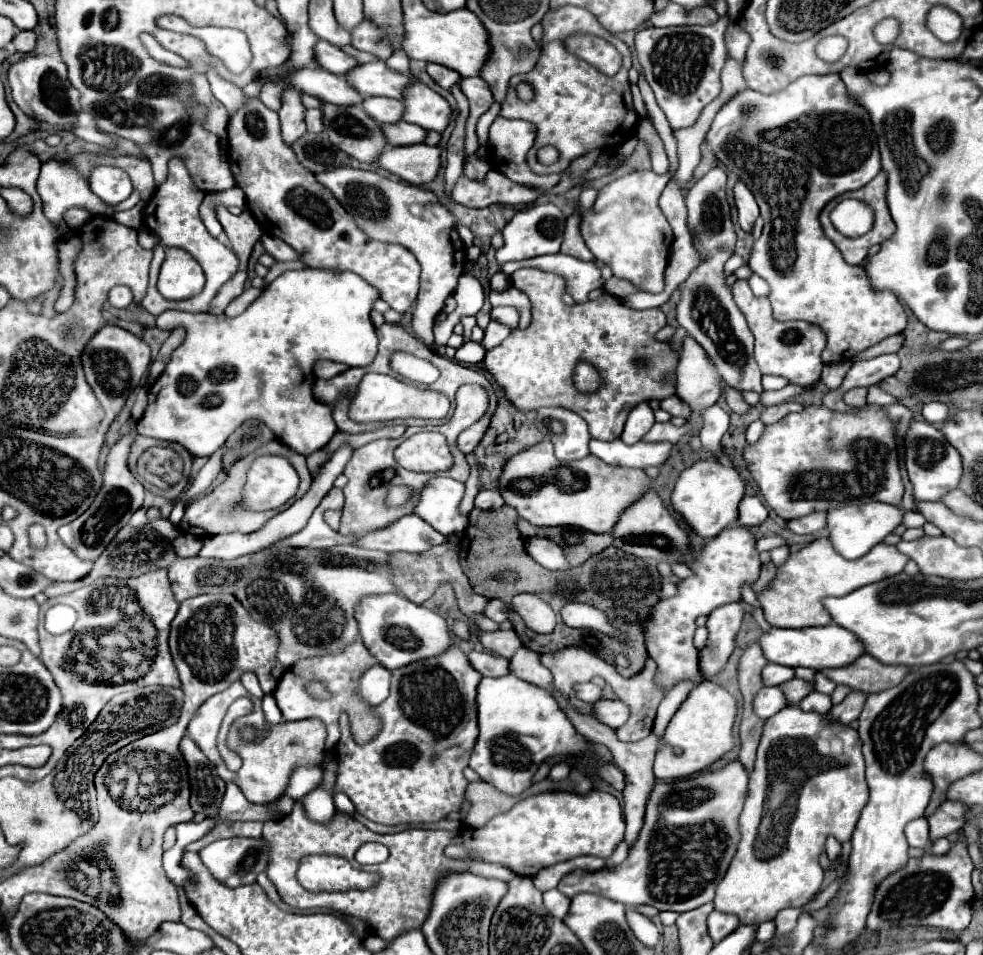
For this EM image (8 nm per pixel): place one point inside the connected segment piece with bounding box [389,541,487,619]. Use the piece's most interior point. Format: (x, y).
(416, 575)

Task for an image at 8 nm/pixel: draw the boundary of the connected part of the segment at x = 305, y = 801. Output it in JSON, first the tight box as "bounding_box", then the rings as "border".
{"bounding_box":[299,759,337,825],"border":[[[329,759],[325,763],[325,779],[323,779],[323,785],[317,791],[311,791],[311,793],[307,793],[305,797],[299,799],[301,805],[303,805],[305,815],[309,815],[309,819],[313,823],[325,825],[335,815],[333,795],[331,795],[331,789],[333,789],[333,783],[335,783],[335,769],[337,769],[335,759]]]}

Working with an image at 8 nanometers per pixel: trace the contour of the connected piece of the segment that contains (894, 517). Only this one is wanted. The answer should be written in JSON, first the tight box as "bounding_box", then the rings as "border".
{"bounding_box":[827,503,901,559],"border":[[[861,503],[861,505],[845,505],[839,509],[829,509],[827,511],[827,533],[833,549],[845,559],[859,559],[863,557],[873,545],[881,543],[899,523],[901,523],[901,509],[887,505],[887,503]]]}

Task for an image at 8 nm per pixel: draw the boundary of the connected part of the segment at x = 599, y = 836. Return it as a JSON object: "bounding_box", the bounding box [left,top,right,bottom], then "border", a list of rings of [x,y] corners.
{"bounding_box":[445,791,625,877],"border":[[[555,791],[525,797],[513,809],[493,817],[479,829],[463,827],[459,833],[461,843],[449,845],[445,855],[451,859],[473,857],[485,863],[509,867],[513,873],[523,877],[535,877],[545,867],[581,855],[609,859],[617,843],[623,839],[623,833],[625,821],[619,801],[613,795],[601,791],[589,791],[587,795]]]}

